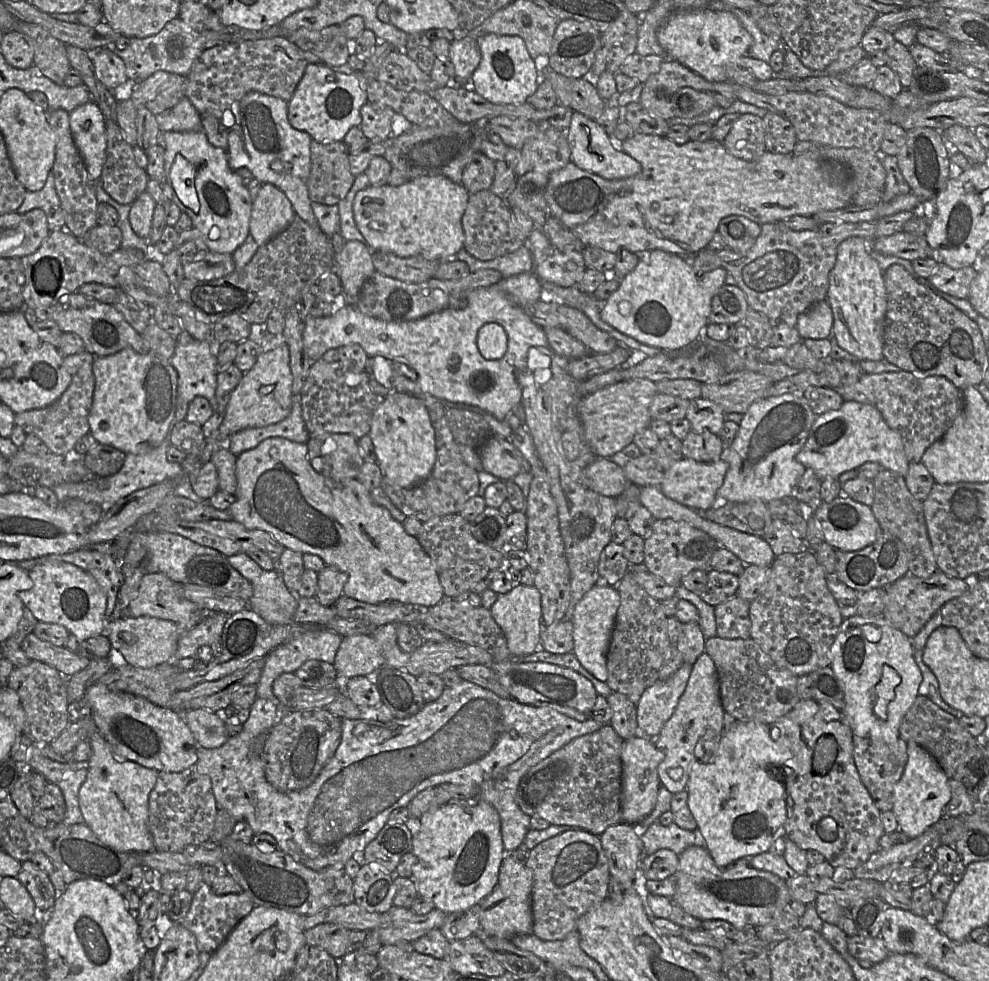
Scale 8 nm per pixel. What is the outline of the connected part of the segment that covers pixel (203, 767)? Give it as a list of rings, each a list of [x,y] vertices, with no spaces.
[[[463,680],[453,687],[445,687],[442,695],[437,700],[426,703],[417,714],[409,718],[393,718],[388,722],[380,722],[375,719],[362,718],[357,720],[341,719],[341,741],[335,753],[322,768],[314,782],[302,790],[280,792],[267,781],[262,761],[263,743],[271,728],[278,722],[280,715],[281,708],[279,707],[279,703],[276,700],[272,701],[263,698],[257,698],[250,707],[250,716],[242,725],[242,730],[239,734],[230,736],[228,740],[218,748],[207,749],[199,746],[198,749],[196,749],[198,759],[195,764],[195,768],[199,773],[207,775],[210,778],[217,809],[226,810],[236,821],[247,822],[253,830],[254,834],[270,834],[276,840],[281,851],[293,857],[293,859],[298,863],[316,871],[329,866],[333,866],[335,868],[344,868],[345,863],[356,851],[363,851],[367,844],[377,836],[377,834],[386,825],[388,817],[394,809],[407,807],[410,801],[421,791],[428,789],[429,787],[434,787],[445,783],[476,787],[477,799],[481,799],[491,804],[499,814],[504,850],[506,852],[513,852],[517,850],[520,846],[522,846],[528,831],[531,829],[531,817],[525,814],[516,802],[517,788],[521,778],[531,767],[538,764],[540,761],[569,743],[574,738],[593,733],[602,726],[601,723],[595,721],[591,717],[585,721],[578,721],[552,707],[527,705],[520,703],[513,698],[501,698],[491,690],[485,689],[475,683]]]

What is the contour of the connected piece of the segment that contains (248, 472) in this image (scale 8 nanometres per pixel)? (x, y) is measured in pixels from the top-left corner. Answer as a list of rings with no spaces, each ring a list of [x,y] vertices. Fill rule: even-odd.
[[[281,437],[267,438],[257,447],[237,456],[236,477],[236,500],[227,510],[232,519],[249,529],[268,532],[285,548],[317,555],[326,566],[346,573],[348,580],[343,588],[344,596],[373,605],[394,601],[430,607],[444,600],[444,590],[435,565],[417,537],[409,535],[388,509],[374,503],[370,491],[358,480],[336,480],[330,474],[315,471],[306,443]]]

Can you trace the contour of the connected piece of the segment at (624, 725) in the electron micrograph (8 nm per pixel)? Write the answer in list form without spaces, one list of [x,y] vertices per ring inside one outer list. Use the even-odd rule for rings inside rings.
[[[612,692],[606,699],[612,710],[609,724],[616,733],[624,740],[636,735],[642,736],[637,722],[636,705],[618,692]]]

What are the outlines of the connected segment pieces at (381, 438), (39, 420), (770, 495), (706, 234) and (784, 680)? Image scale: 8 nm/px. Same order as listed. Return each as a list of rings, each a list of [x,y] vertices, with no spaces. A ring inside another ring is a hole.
[[[393,390],[375,409],[368,434],[382,477],[387,477],[400,487],[411,488],[432,472],[436,460],[435,430],[428,409],[419,396]]]
[[[87,351],[64,356],[63,364],[71,376],[71,382],[62,395],[44,408],[15,414],[15,425],[27,435],[39,437],[53,454],[74,456],[73,449],[76,443],[90,431],[88,417],[95,389],[94,358],[95,356]]]
[[[801,392],[768,396],[752,403],[743,414],[738,434],[733,443],[722,452],[721,459],[728,463],[728,470],[722,486],[717,491],[717,501],[762,500],[767,503],[790,496],[793,487],[806,469],[796,460],[796,455],[806,442],[816,417],[817,415],[813,413]]]
[[[636,133],[621,142],[620,147],[622,151],[640,163],[641,171],[639,174],[625,179],[608,180],[592,172],[580,169],[571,161],[562,169],[553,172],[547,183],[545,199],[549,207],[549,216],[553,216],[564,226],[574,232],[585,247],[599,247],[613,253],[616,253],[621,248],[625,248],[631,252],[639,254],[640,256],[649,253],[652,250],[659,249],[676,255],[693,258],[692,256],[694,254],[708,246],[714,234],[718,231],[720,221],[724,217],[730,215],[740,215],[758,223],[759,225],[763,225],[767,223],[780,222],[793,215],[812,217],[812,215],[820,211],[837,210],[852,205],[853,183],[849,177],[849,172],[848,179],[845,182],[837,182],[833,180],[826,168],[827,164],[820,159],[817,154],[810,152],[797,155],[793,152],[789,154],[777,154],[766,151],[755,161],[745,161],[731,155],[724,147],[723,142],[718,142],[713,139],[703,142],[689,141],[684,144],[677,144],[666,137]]]
[[[711,637],[705,640],[705,652],[713,660],[717,671],[722,707],[736,721],[755,721],[771,725],[792,710],[801,700],[797,693],[797,680],[799,676],[796,676],[786,668],[778,666],[753,639]]]

